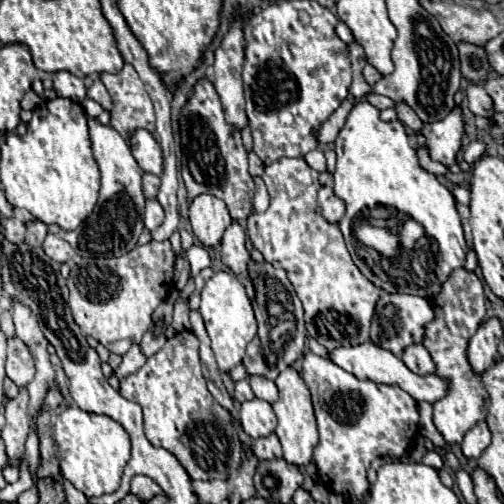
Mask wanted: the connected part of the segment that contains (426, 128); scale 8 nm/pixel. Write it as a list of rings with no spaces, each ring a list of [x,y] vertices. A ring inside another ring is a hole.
[[[454,106],[454,110],[446,118],[424,124],[420,134],[426,140],[424,146],[428,148],[432,160],[444,166],[456,164],[456,154],[462,148],[462,136],[464,136],[462,108]]]

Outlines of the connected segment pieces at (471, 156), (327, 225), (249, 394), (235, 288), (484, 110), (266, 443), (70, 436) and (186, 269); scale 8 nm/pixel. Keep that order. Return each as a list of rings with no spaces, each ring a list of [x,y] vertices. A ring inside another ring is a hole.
[[[472,142],[472,144],[468,144],[468,148],[464,150],[464,160],[468,162],[468,164],[474,164],[482,154],[486,152],[486,144],[484,142]]]
[[[280,158],[266,166],[264,182],[270,194],[270,206],[264,214],[248,216],[248,234],[254,248],[258,248],[270,264],[282,266],[288,272],[288,278],[304,304],[308,334],[326,350],[334,350],[352,344],[362,326],[362,343],[368,342],[374,306],[382,290],[352,262],[338,224],[322,218],[316,200],[320,188],[318,172],[312,170],[304,158]]]
[[[238,380],[238,382],[236,382],[236,392],[234,392],[234,398],[236,398],[238,402],[246,402],[246,400],[252,400],[252,398],[254,398],[254,392],[250,390],[248,380]]]
[[[214,272],[214,276],[204,284],[200,298],[202,298],[200,312],[212,340],[216,362],[222,372],[228,372],[242,362],[246,344],[256,336],[256,318],[254,318],[252,302],[240,280],[230,272]]]
[[[470,84],[466,94],[468,94],[468,106],[476,116],[490,118],[494,114],[492,98],[486,94],[486,90],[480,84]]]
[[[272,432],[266,438],[256,438],[254,440],[256,448],[256,458],[258,460],[272,460],[272,458],[282,458],[282,446],[278,442],[278,436]]]
[[[68,406],[54,420],[54,440],[60,448],[62,476],[72,482],[74,488],[82,490],[88,498],[118,490],[124,466],[130,460],[130,438],[116,420]]]
[[[178,256],[176,264],[174,264],[174,282],[176,282],[178,290],[184,288],[184,284],[188,282],[188,276],[190,276],[190,264],[184,256]]]

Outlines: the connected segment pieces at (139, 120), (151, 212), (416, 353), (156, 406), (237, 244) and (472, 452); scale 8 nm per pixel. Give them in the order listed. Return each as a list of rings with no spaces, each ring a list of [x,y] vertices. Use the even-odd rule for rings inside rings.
[[[124,64],[118,74],[104,72],[100,78],[114,102],[110,126],[124,138],[130,138],[136,128],[146,128],[154,134],[154,106],[138,78],[138,72],[130,64]]]
[[[156,198],[146,200],[146,212],[144,212],[144,224],[148,230],[154,230],[162,224],[164,220],[164,210]]]
[[[422,344],[408,346],[400,358],[404,358],[404,364],[412,372],[416,372],[416,374],[422,374],[424,376],[424,374],[432,374],[436,370],[436,366],[434,366],[428,350]]]
[[[190,330],[168,338],[166,346],[150,356],[138,372],[120,380],[120,394],[142,406],[146,438],[154,446],[172,452],[192,480],[228,480],[242,464],[242,444],[232,414],[206,388],[200,372],[198,344]]]
[[[232,222],[220,242],[220,256],[222,262],[234,272],[234,274],[248,274],[248,262],[250,262],[250,254],[246,250],[246,232],[238,222]]]
[[[478,422],[478,426],[474,426],[474,430],[466,432],[466,438],[462,442],[462,450],[466,458],[478,458],[490,444],[490,430],[486,426],[486,422]]]

